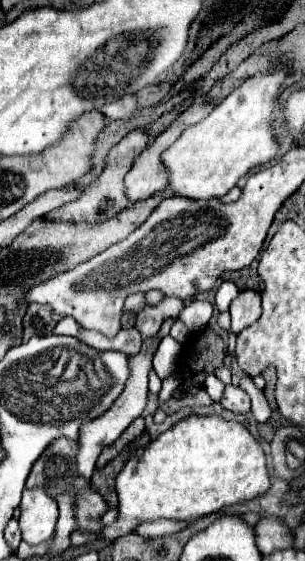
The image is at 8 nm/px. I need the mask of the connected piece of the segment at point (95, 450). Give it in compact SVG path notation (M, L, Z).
M160 334L146 336L146 338L142 340L140 352L134 354L134 356L128 356L130 378L128 378L128 382L126 382L126 386L124 386L124 392L116 398L116 402L114 402L104 414L100 414L98 418L94 418L92 422L88 422L88 424L82 426L82 430L80 430L80 440L78 440L80 450L78 450L78 456L76 456L76 460L78 460L78 470L76 470L76 472L78 472L80 476L84 476L84 478L90 480L90 476L92 476L92 472L94 472L94 468L96 468L96 460L98 460L98 456L100 456L100 452L102 452L102 448L110 446L110 444L130 426L130 422L142 414L142 410L144 410L144 406L146 406L146 396L148 396L148 372L152 370L152 358L154 358L154 354L156 354L158 344L160 344Z

